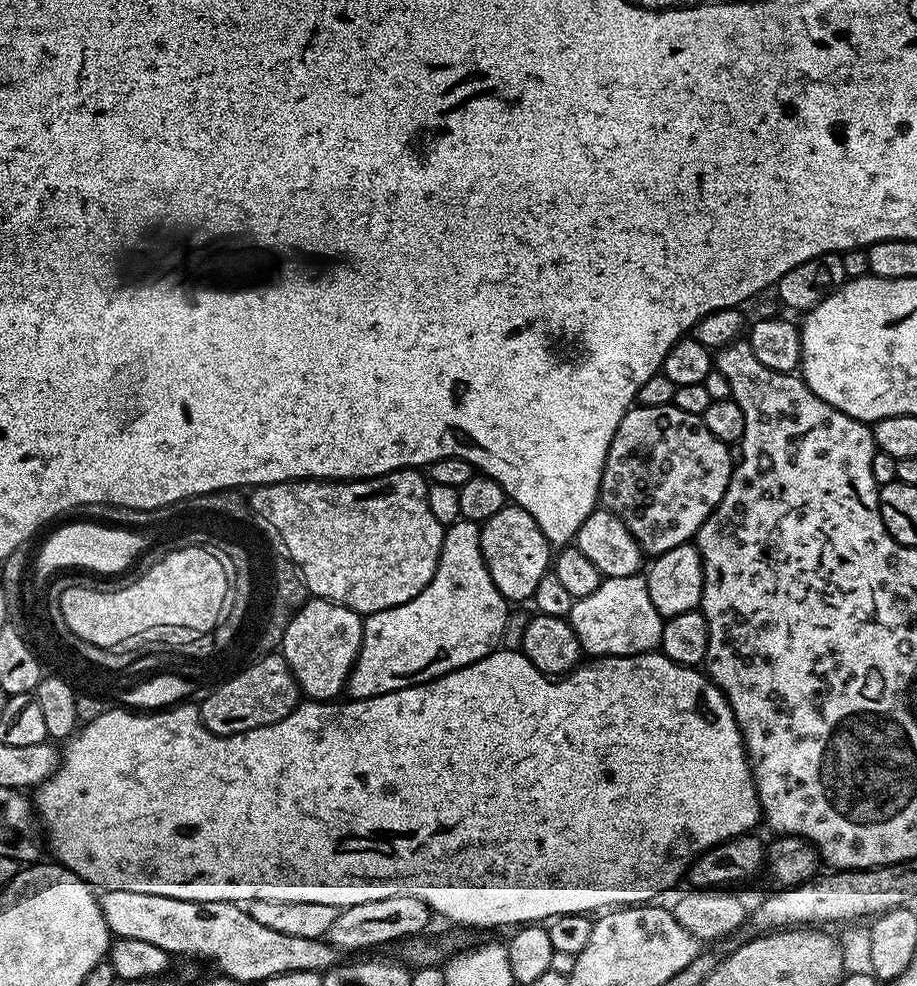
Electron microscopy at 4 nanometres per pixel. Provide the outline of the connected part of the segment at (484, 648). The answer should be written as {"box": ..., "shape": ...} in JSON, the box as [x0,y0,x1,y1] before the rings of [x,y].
{"box":[347,518,510,700],"shape":[[[463,518],[455,520],[445,527],[442,554],[438,558],[434,578],[430,578],[426,587],[414,598],[410,598],[410,602],[402,602],[402,606],[369,612],[363,617],[362,646],[348,676],[347,695],[354,700],[365,700],[378,694],[390,694],[390,690],[424,684],[442,674],[486,658],[491,652],[497,651],[501,643],[510,615],[508,608],[509,601],[504,599],[498,586],[494,586],[490,570],[486,570],[480,545],[480,524]]]}

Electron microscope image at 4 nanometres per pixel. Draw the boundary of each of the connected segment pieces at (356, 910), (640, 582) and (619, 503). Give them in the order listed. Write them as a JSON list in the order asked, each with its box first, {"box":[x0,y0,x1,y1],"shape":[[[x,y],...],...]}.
[{"box":[326,894,434,953],"shape":[[[398,894],[398,898],[378,898],[378,902],[358,902],[358,906],[339,909],[326,939],[337,953],[360,952],[363,948],[376,948],[391,940],[403,942],[419,936],[431,920],[434,920],[434,913],[426,906],[426,902],[422,902],[422,898]]]},{"box":[566,575,665,658],"shape":[[[643,575],[626,578],[601,579],[598,590],[593,590],[586,598],[572,601],[572,608],[566,617],[580,643],[581,653],[592,658],[601,656],[633,656],[643,652],[655,652],[659,649],[665,617],[654,610],[654,602],[650,602],[648,581]]]},{"box":[599,404,732,558],"shape":[[[672,404],[633,406],[622,422],[618,422],[618,430],[608,447],[600,479],[599,503],[627,526],[636,539],[636,545],[644,553],[655,558],[666,550],[674,550],[674,546],[689,543],[695,537],[702,522],[706,522],[718,502],[722,502],[732,470],[728,445],[706,430],[701,417],[686,414],[686,410],[678,410]]]}]

